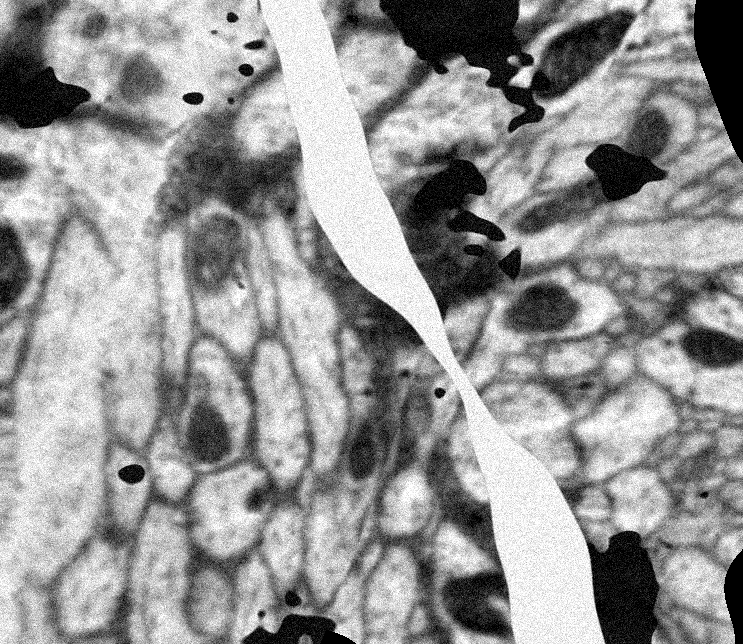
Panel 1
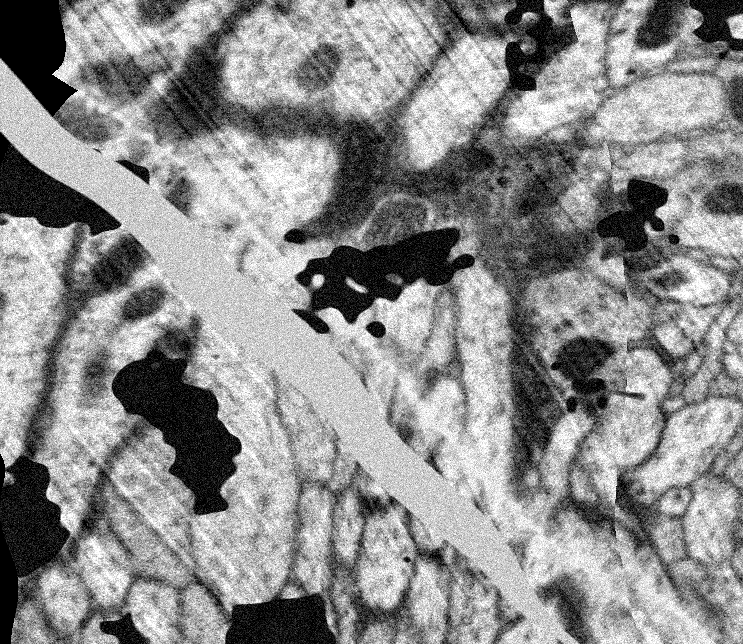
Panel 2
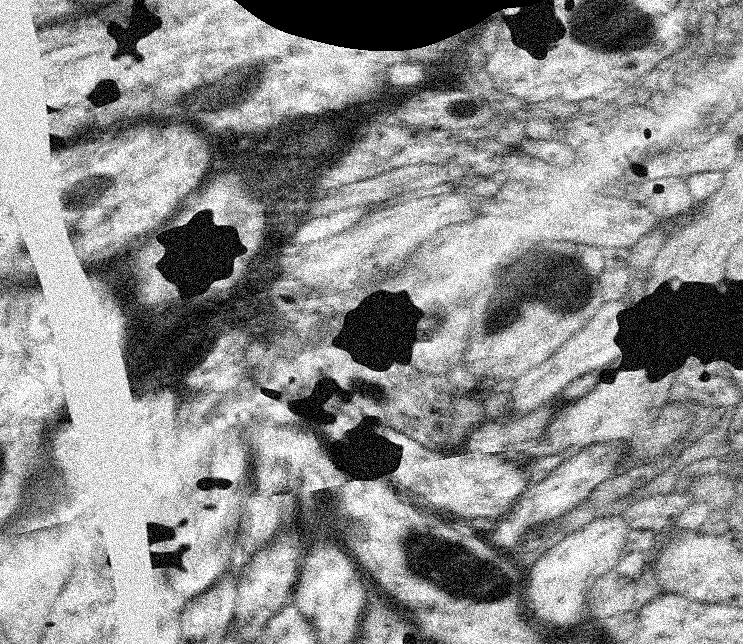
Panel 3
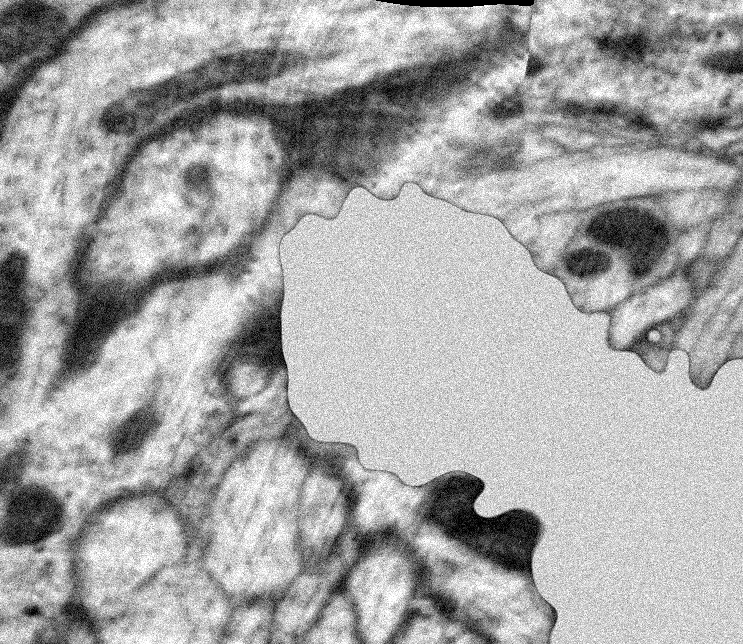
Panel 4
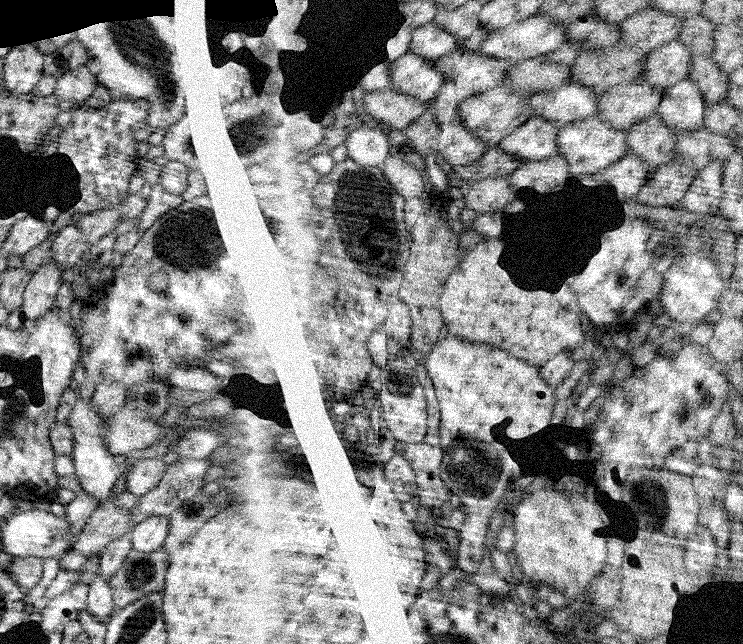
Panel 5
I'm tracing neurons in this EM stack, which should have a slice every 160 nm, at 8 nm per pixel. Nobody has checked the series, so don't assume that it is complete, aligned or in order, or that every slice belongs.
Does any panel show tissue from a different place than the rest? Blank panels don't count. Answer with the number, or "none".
5

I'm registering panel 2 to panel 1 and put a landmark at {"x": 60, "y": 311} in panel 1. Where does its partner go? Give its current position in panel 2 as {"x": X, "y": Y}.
{"x": 255, "y": 272}

